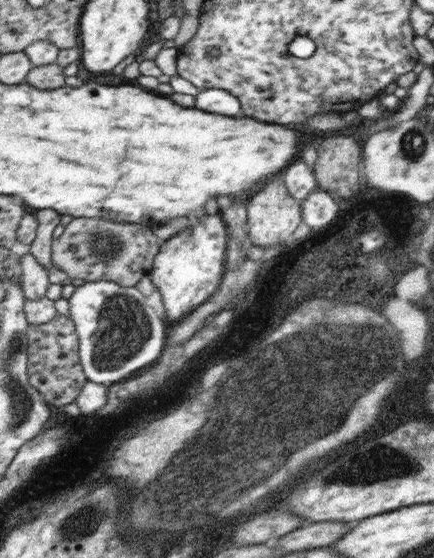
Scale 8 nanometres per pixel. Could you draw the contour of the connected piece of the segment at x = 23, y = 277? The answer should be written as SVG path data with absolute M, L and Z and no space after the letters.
M30 253L20 256L20 286L24 298L38 300L44 297L48 285L47 271L34 260L34 256Z

